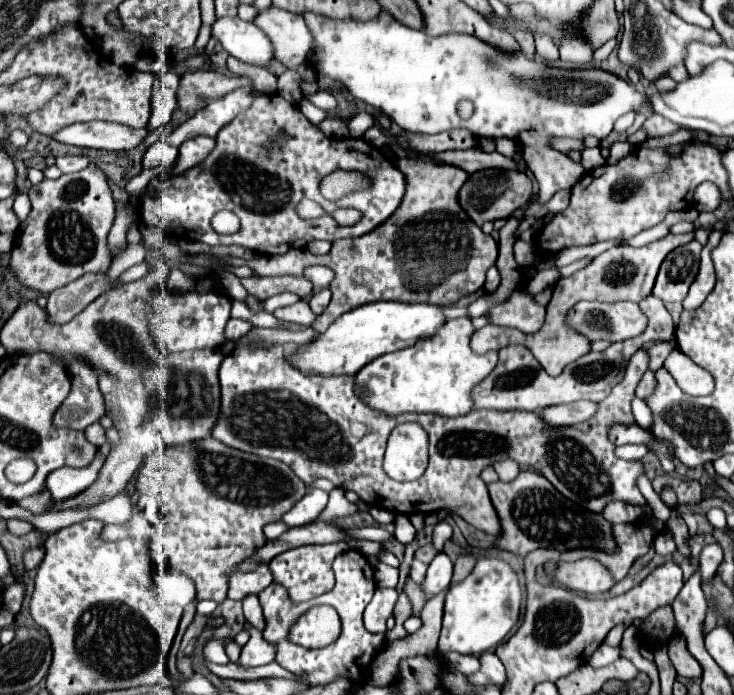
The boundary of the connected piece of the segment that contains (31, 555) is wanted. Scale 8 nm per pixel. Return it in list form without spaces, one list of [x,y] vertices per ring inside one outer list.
[[[29,548],[27,552],[25,552],[25,556],[23,556],[23,564],[25,564],[25,570],[33,570],[33,568],[37,568],[39,564],[41,564],[41,560],[43,560],[43,556],[45,556],[45,548]]]

